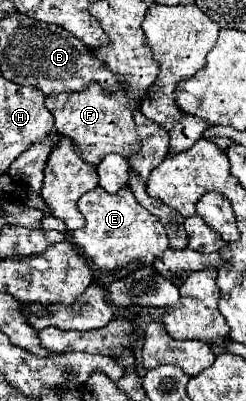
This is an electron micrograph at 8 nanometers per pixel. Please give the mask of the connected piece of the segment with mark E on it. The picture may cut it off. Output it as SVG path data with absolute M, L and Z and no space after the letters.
M97 187L85 193L77 205L85 217L85 227L71 233L73 243L101 271L119 271L131 261L151 263L169 247L165 227L155 215L151 215L143 205L137 203L129 187L123 187L115 195L109 195L107 191Z

